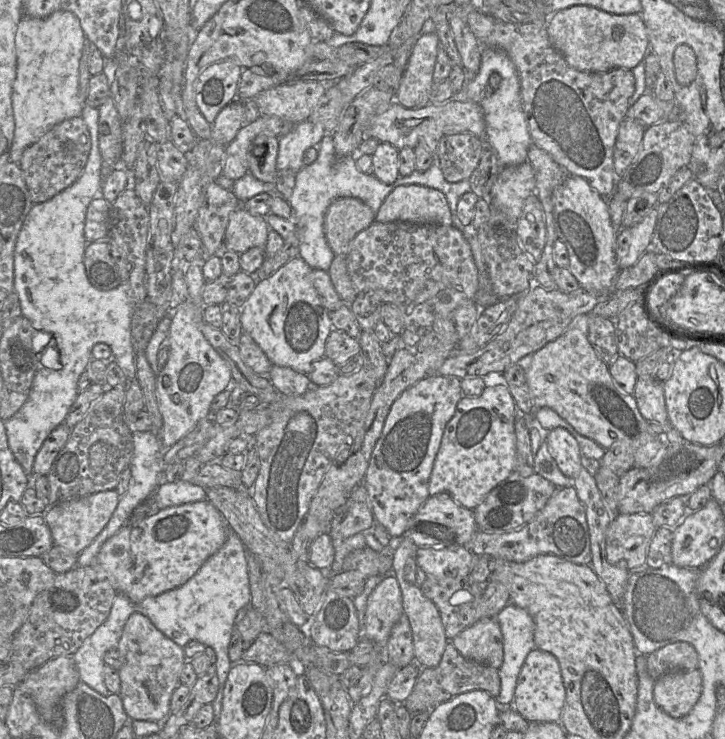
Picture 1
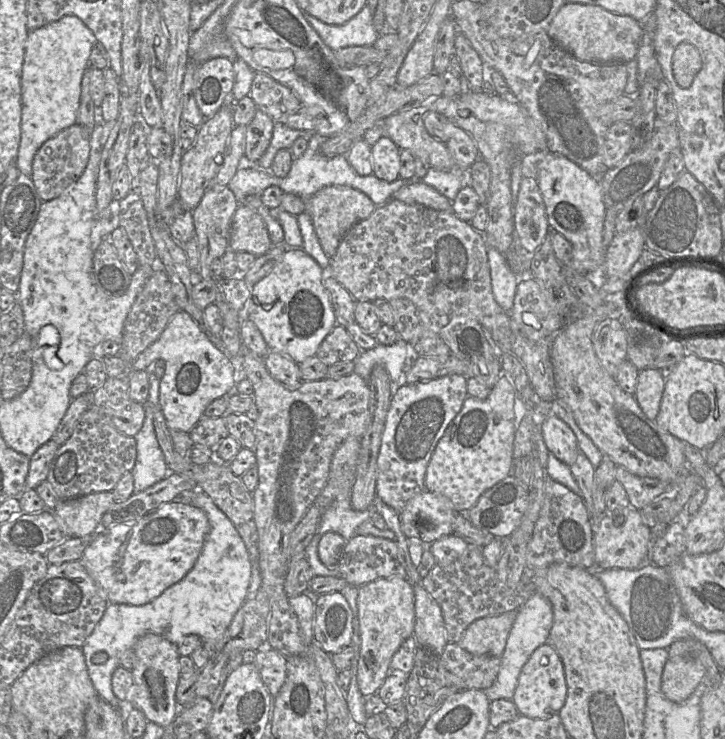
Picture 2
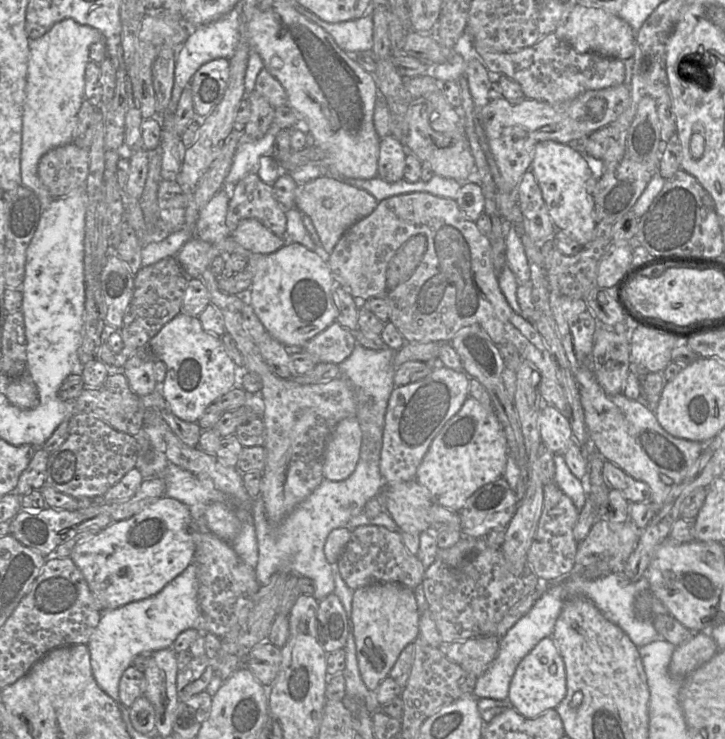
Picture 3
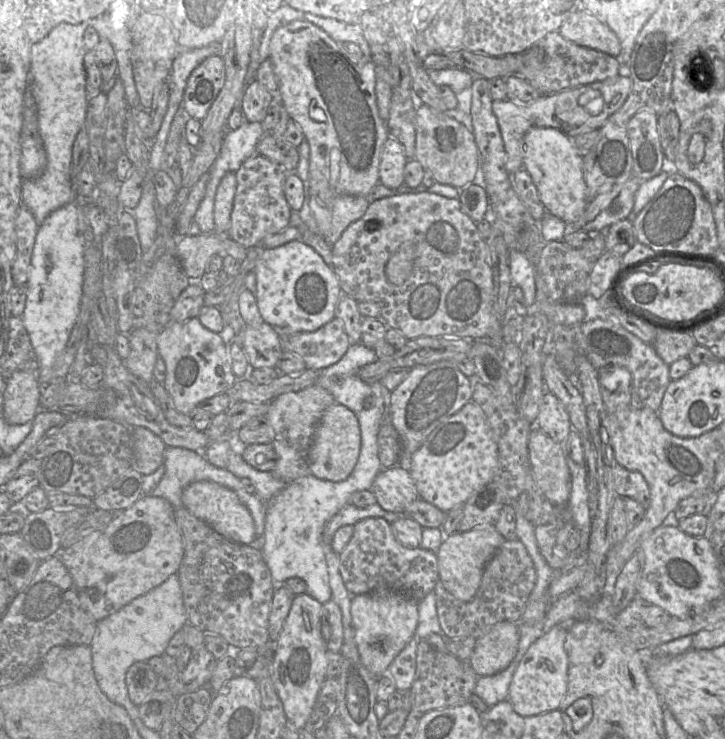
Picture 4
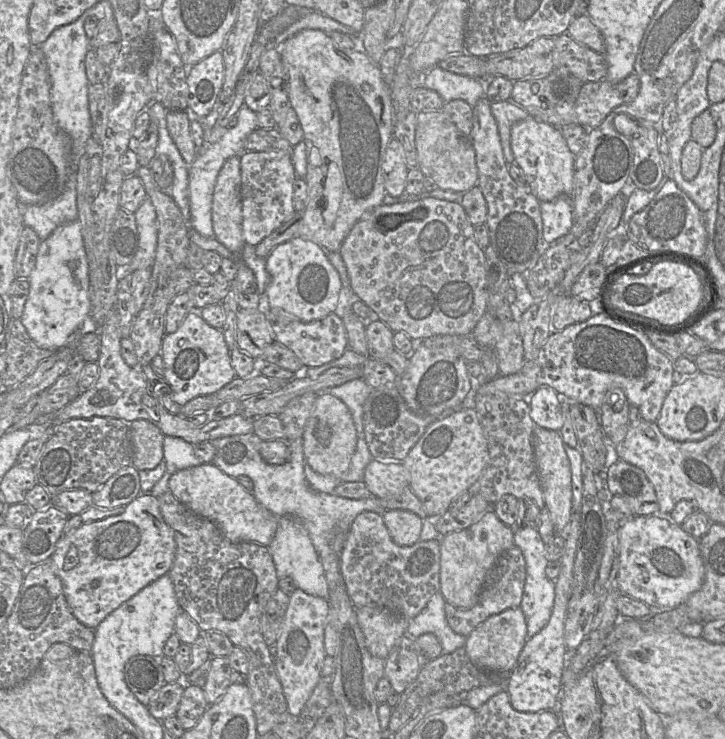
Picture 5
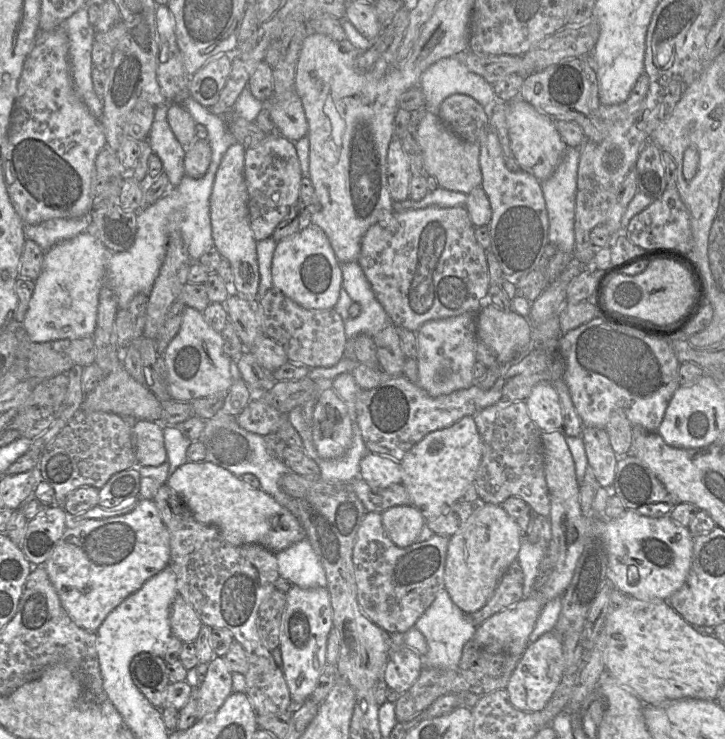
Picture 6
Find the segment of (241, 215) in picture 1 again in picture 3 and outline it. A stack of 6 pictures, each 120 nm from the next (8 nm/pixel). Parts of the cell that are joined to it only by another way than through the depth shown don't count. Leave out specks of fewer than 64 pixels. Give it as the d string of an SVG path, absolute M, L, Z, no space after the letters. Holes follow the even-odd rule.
M256 219L240 221L230 236L245 250L256 254L272 254L287 243Z

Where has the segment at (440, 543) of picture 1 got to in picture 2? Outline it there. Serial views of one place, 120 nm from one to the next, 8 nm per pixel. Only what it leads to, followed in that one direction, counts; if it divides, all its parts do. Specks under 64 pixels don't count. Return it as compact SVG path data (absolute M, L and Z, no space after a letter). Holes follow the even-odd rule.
M423 491L413 496L399 513L400 528L406 538L416 538L423 544L430 545L434 541L452 534L457 513L448 498L429 491Z

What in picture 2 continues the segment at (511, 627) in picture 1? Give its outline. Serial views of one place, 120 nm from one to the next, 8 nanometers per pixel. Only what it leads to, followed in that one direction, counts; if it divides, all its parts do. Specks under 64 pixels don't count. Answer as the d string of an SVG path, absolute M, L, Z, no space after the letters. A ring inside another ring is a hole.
M535 593L517 610L517 616L506 641L501 656L500 669L494 684L483 692L489 701L499 699L512 700L522 668L531 654L541 645L548 642L553 625L553 609L550 602L541 594Z

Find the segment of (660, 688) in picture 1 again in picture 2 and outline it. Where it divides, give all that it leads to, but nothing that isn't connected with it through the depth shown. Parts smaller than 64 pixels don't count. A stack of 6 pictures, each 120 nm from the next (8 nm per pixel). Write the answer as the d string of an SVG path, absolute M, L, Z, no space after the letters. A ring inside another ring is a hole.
M669 657L663 668L661 691L667 699L681 703L691 696L705 676L702 663L693 657Z

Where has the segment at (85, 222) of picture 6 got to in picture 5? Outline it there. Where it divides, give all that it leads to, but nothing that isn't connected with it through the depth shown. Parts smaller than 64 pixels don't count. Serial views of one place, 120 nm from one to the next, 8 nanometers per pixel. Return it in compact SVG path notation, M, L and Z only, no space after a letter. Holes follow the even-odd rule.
M75 167L58 198L42 205L21 205L21 214L24 226L33 229L41 241L47 239L59 226L77 221Z

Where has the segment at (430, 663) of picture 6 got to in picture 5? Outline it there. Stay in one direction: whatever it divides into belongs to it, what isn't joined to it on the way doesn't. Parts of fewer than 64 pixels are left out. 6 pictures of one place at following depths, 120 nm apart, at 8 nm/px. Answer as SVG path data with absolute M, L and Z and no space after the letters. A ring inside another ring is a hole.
M440 592L435 593L425 608L409 620L407 633L413 639L425 633L434 634L441 643L443 654L450 654L464 647L467 637L455 633L445 615L446 600Z

